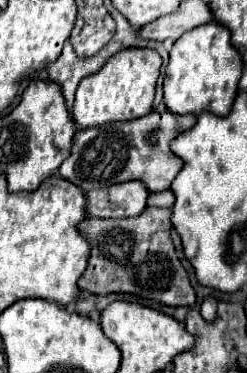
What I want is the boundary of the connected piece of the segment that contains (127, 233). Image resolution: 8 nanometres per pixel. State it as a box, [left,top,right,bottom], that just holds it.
[79,208,195,306]

